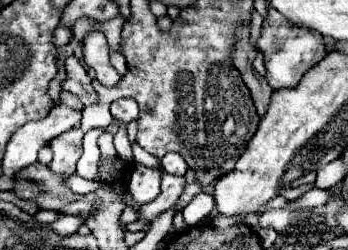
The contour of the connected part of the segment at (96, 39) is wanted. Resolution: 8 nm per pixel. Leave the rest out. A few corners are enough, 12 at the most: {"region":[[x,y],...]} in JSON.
{"region":[[105,33],[83,39],[83,61],[105,87],[121,75],[109,61]]}

